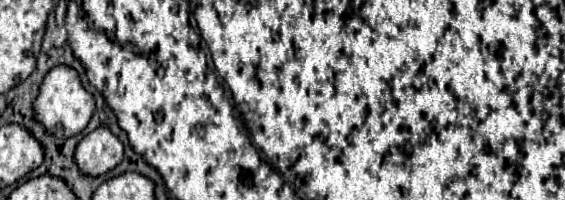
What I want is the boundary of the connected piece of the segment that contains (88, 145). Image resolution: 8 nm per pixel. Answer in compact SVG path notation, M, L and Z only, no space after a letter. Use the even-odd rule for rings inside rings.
M96 128L86 134L74 152L74 160L84 176L106 174L122 162L122 156L124 146L108 128Z

